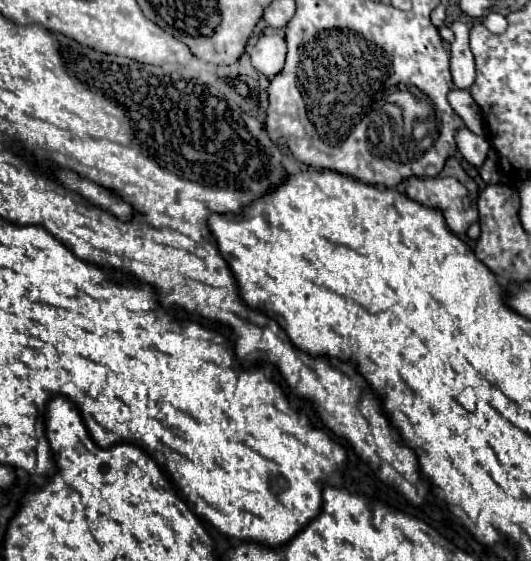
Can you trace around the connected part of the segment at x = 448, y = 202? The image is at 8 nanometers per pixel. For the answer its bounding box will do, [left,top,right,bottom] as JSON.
[406,156,478,234]

